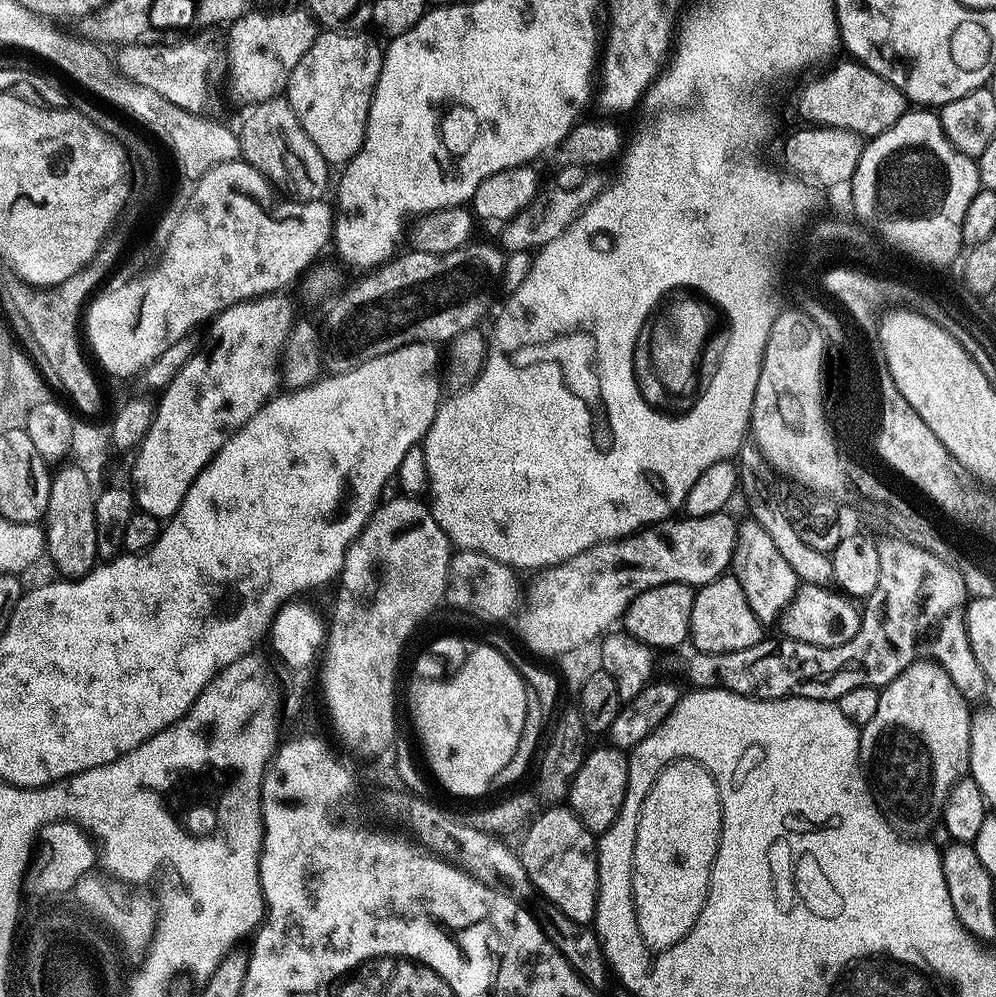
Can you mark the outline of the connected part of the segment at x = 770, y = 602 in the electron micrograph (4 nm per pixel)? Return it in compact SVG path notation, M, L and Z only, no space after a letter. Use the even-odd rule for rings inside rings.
M754 519L739 521L730 572L738 578L738 586L742 586L742 594L746 594L746 602L750 602L750 610L754 610L761 625L768 626L775 620L777 623L783 617L784 609L796 597L798 579L794 570L779 554L766 530Z

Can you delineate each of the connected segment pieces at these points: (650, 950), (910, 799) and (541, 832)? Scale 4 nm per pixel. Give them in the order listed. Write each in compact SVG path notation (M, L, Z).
M696 760L667 764L642 802L626 880L632 924L636 924L636 936L640 936L640 956L644 956L644 968L650 974L668 952L676 952L674 940L682 940L682 932L696 924L706 906L721 822L718 786Z
M931 658L913 659L908 668L902 669L899 674L880 689L880 697L878 698L878 711L875 712L874 718L870 718L870 722L866 722L860 728L860 762L863 771L866 773L867 779L870 781L873 796L876 797L876 804L880 808L881 814L888 819L888 823L905 838L924 838L932 827L941 823L944 807L948 801L948 796L952 793L957 781L968 772L968 751L970 750L970 726L972 725L973 713L968 712L970 708L969 701L964 699L964 695L958 690L958 686L954 686L954 682L950 678L950 674L946 674L946 670L942 665L937 664Z
M548 806L527 825L518 855L533 889L550 901L566 918L588 926L596 918L600 879L596 865L597 837L567 806Z

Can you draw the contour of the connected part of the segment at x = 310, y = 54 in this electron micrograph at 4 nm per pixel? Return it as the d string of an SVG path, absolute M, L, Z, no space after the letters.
M324 30L302 54L288 79L286 97L302 130L332 166L343 166L364 144L372 95L382 70L384 53L368 34Z

